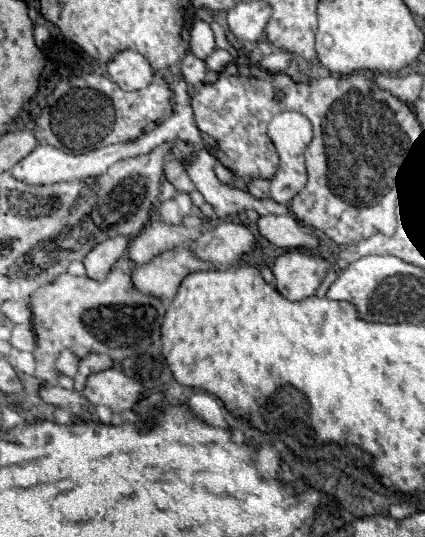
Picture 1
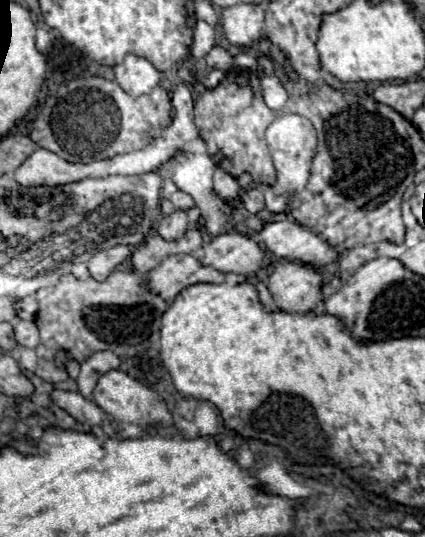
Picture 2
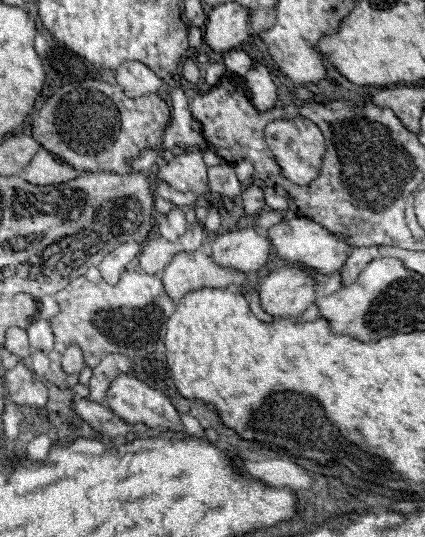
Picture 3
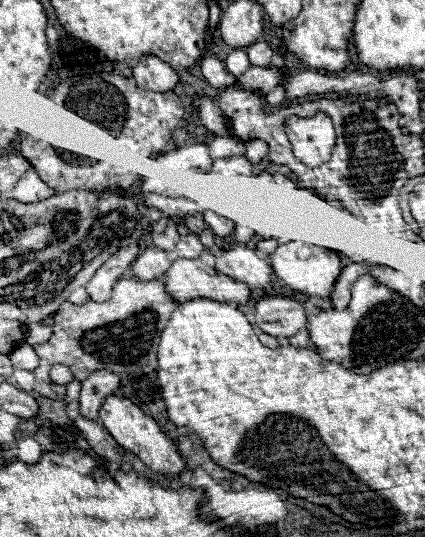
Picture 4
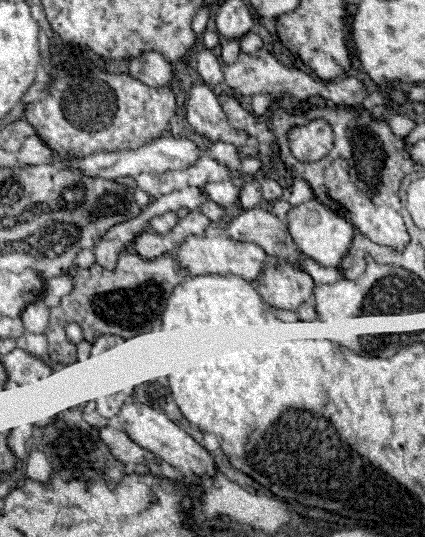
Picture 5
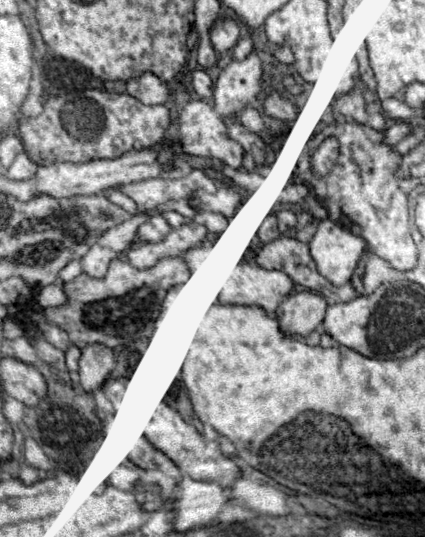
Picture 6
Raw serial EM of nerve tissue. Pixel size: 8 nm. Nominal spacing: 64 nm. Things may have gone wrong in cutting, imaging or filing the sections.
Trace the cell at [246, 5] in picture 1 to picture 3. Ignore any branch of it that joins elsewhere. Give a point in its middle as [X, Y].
[227, 25]

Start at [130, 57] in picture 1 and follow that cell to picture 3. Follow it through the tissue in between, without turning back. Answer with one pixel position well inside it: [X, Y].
[136, 80]

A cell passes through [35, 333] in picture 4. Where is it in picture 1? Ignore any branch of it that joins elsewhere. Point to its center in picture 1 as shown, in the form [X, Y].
[18, 311]

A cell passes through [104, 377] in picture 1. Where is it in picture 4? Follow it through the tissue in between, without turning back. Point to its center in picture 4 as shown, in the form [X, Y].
[131, 429]

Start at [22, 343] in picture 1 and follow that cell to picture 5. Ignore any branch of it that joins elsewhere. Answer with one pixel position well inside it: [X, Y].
[35, 317]

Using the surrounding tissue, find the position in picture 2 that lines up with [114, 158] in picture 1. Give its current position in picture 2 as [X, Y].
[115, 167]

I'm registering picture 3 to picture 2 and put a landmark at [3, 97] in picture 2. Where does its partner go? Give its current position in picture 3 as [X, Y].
[4, 96]

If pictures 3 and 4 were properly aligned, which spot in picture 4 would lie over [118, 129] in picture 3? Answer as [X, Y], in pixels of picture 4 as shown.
[124, 120]

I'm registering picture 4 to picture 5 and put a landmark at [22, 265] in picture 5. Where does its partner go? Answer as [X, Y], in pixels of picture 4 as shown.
[14, 313]

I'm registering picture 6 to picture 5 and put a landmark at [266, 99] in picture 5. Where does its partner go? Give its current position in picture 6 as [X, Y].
[258, 108]

